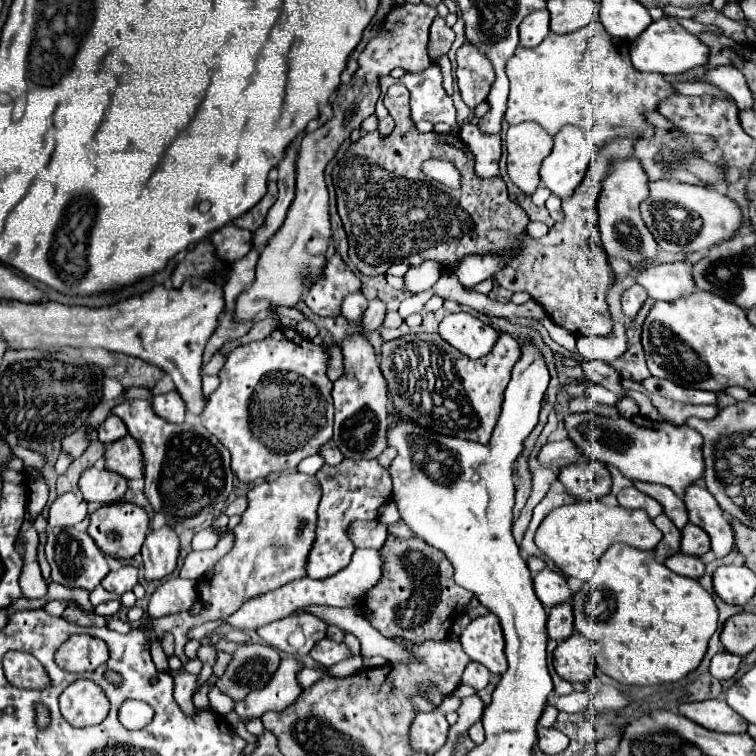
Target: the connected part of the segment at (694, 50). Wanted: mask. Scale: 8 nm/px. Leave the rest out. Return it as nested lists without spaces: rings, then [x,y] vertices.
[[[659,19],[653,21],[633,43],[631,43],[631,63],[637,71],[655,71],[655,73],[667,73],[667,75],[679,75],[683,71],[689,71],[691,67],[699,67],[699,63],[707,61],[707,47],[699,43],[695,35],[685,31],[679,23],[673,19]]]

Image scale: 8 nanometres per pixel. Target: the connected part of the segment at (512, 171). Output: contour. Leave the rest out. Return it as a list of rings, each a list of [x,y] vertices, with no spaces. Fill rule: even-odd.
[[[525,121],[507,129],[507,171],[511,181],[527,195],[541,183],[539,167],[551,153],[553,137],[537,123]]]

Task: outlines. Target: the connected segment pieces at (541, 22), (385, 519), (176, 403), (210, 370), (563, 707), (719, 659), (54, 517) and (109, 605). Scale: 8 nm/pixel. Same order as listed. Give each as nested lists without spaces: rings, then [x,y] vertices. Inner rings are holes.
[[[539,9],[529,13],[519,25],[519,45],[535,47],[549,35],[549,11]]]
[[[393,501],[387,503],[387,507],[383,507],[383,511],[379,511],[379,521],[385,525],[393,525],[399,521],[399,513],[397,513],[397,507]]]
[[[169,391],[165,395],[153,397],[153,411],[169,423],[183,423],[185,421],[185,403],[177,391]]]
[[[215,353],[215,355],[211,357],[211,361],[209,361],[207,365],[203,365],[201,371],[207,373],[207,375],[217,375],[217,371],[225,365],[225,359],[227,359],[227,357],[225,357],[223,353]]]
[[[577,689],[569,695],[559,695],[559,697],[553,697],[549,701],[549,705],[553,705],[557,711],[565,711],[565,713],[581,713],[583,709],[587,709],[589,705],[589,693],[585,689]]]
[[[723,651],[723,653],[717,653],[717,655],[711,659],[711,669],[709,669],[709,671],[711,671],[711,675],[713,675],[715,679],[719,679],[719,681],[731,679],[731,677],[737,673],[739,663],[741,663],[741,657],[739,657],[739,655],[733,655],[733,653]]]
[[[65,493],[49,507],[49,527],[73,527],[87,517],[87,501],[79,493]]]
[[[107,601],[107,603],[97,605],[97,607],[95,607],[95,613],[97,613],[97,615],[103,615],[103,617],[111,617],[111,615],[115,615],[115,613],[119,611],[119,607],[121,607],[119,601]]]

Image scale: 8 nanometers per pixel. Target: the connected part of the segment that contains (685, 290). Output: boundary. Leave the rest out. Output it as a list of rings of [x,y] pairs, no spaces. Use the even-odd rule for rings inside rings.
[[[663,263],[647,265],[647,269],[637,277],[637,283],[643,285],[655,301],[677,301],[695,291],[691,263]]]

